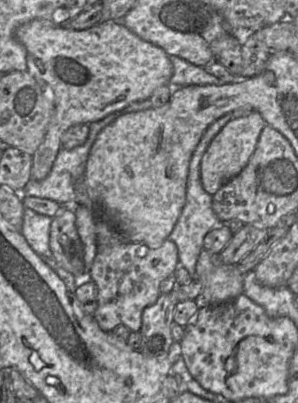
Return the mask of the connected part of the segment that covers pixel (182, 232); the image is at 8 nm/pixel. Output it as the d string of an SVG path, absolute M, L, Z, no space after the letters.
M227 113L214 121L203 133L197 147L195 148L189 166L186 203L176 225L168 237L168 239L176 244L178 248L179 261L188 270L192 278L196 275L196 264L199 255L203 250L204 238L206 234L216 227L226 225L217 217L212 208L213 196L208 194L203 188L201 182L200 164L202 157L212 140L230 120L232 120L232 113Z

